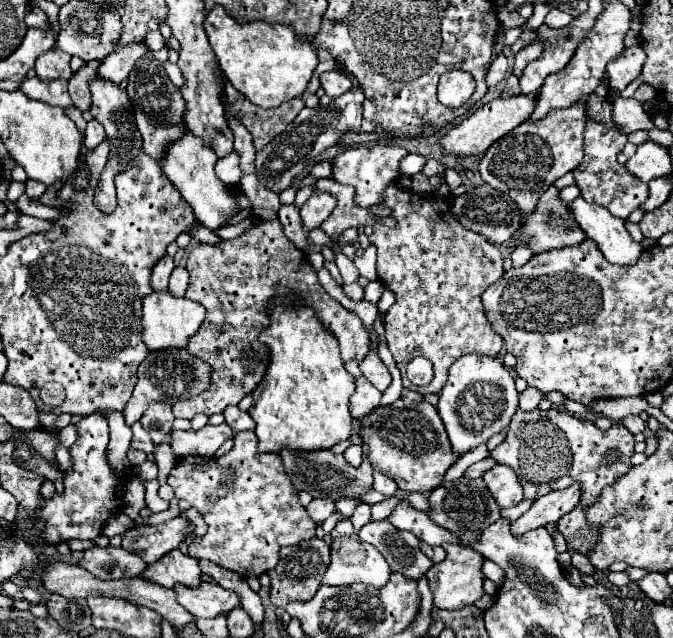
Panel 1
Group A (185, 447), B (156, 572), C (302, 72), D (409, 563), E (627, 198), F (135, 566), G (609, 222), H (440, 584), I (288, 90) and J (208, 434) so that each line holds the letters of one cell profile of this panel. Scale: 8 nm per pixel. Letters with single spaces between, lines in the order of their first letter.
A J
B
C I
D
E
F
G
H

